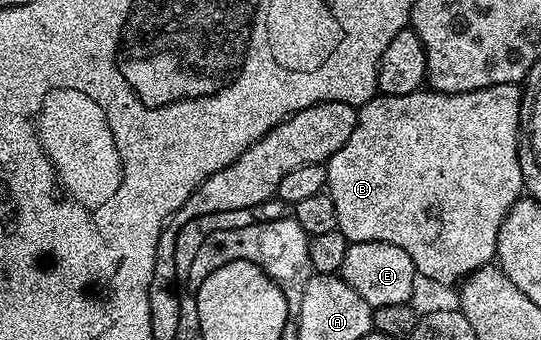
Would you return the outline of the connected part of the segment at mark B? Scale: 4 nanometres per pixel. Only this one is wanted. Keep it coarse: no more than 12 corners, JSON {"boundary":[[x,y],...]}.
{"boundary":[[519,84],[376,95],[328,158],[352,244],[496,259]]}

